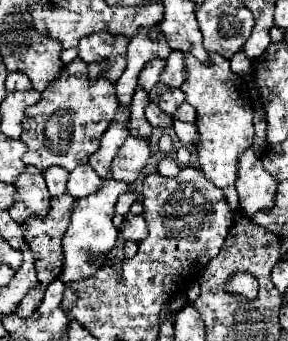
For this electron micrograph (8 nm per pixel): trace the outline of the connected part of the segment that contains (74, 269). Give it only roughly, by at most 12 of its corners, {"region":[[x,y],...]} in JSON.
{"region":[[113,179],[77,199],[63,237],[63,283],[95,275],[87,259],[109,253],[117,197]]}

